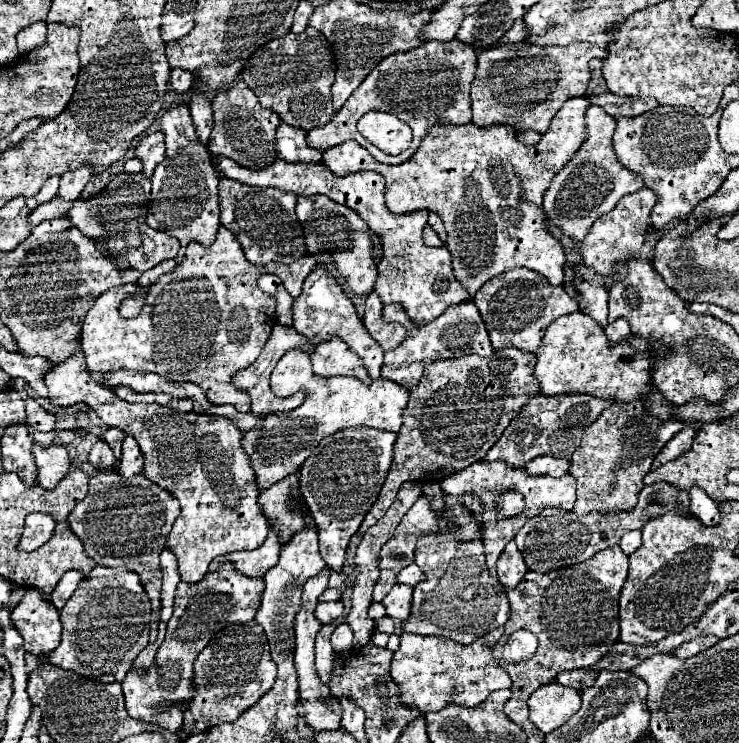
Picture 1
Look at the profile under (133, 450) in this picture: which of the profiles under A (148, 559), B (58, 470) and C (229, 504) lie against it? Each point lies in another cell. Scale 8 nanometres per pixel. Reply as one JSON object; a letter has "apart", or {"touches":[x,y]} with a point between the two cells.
{"A":{"touches":[127,477]},"B":"apart","C":{"touches":[138,447]}}

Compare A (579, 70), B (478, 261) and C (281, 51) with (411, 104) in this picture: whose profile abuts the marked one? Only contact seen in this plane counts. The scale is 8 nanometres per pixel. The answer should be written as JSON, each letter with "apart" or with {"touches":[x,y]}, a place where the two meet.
{"A":{"touches":[470,86]},"B":{"touches":[372,155]},"C":{"touches":[322,124]}}

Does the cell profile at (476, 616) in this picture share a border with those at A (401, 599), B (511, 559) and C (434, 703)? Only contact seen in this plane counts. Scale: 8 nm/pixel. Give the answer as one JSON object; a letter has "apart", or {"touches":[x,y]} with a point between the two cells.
{"A":{"touches":[410,605]},"B":{"touches":[499,581]},"C":{"touches":[453,639]}}

